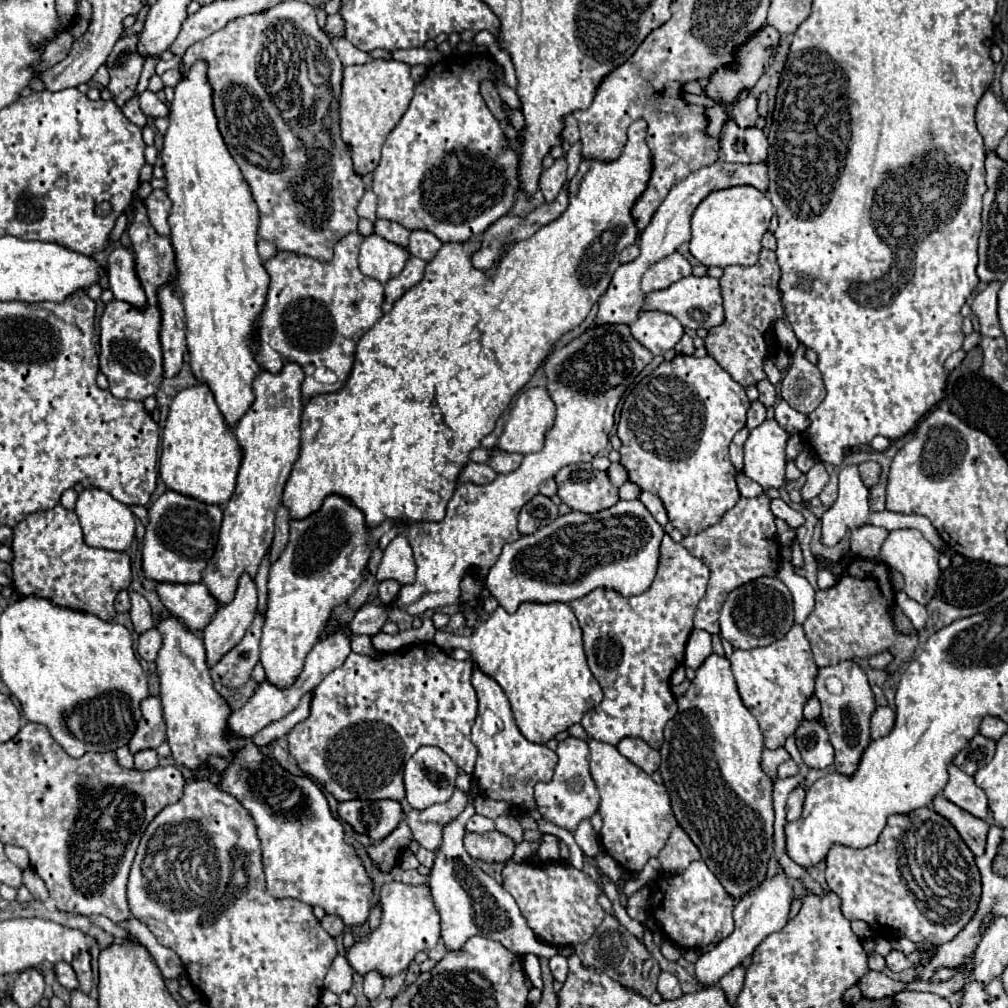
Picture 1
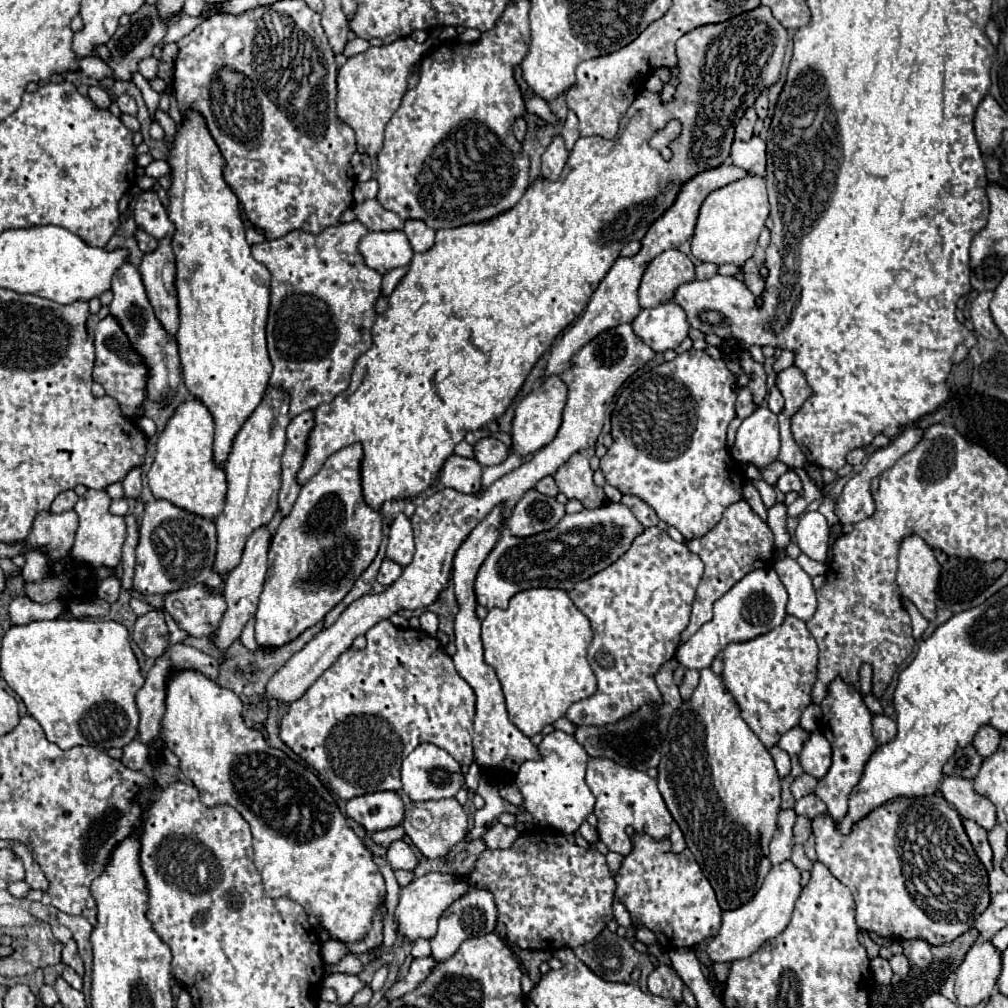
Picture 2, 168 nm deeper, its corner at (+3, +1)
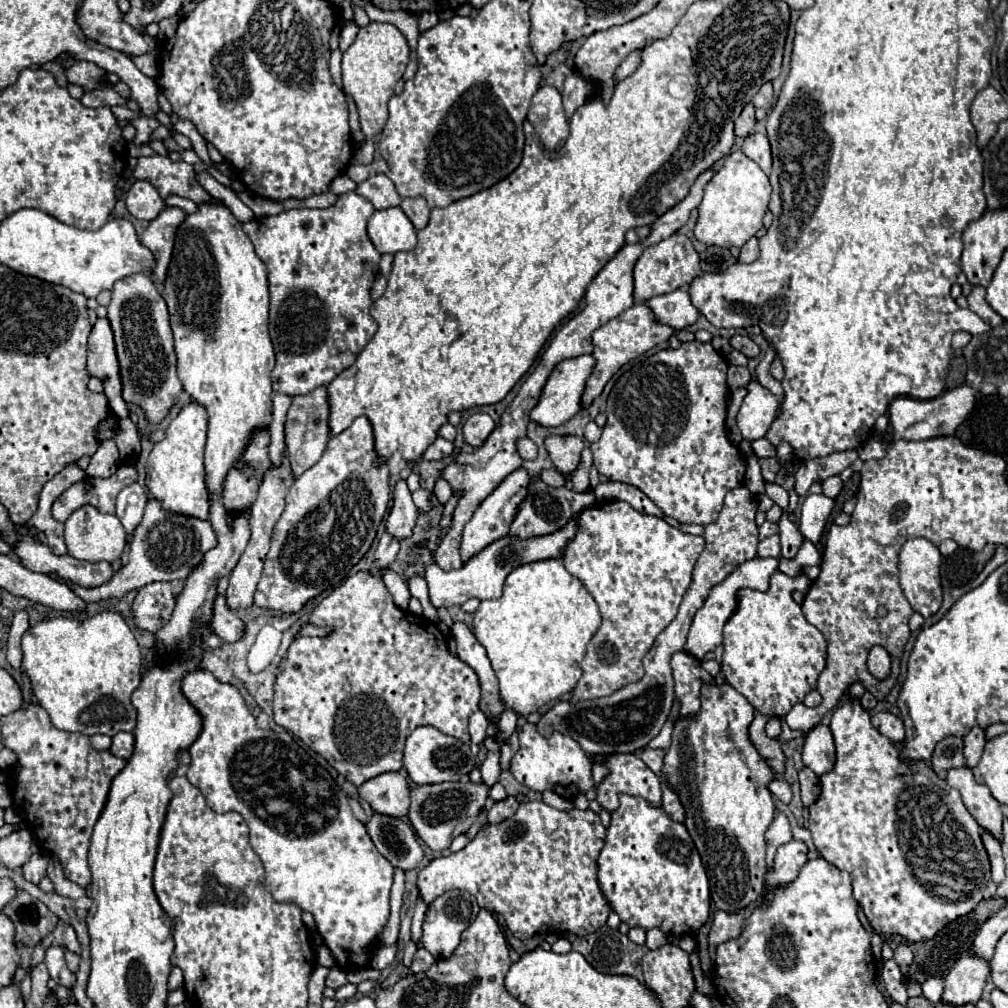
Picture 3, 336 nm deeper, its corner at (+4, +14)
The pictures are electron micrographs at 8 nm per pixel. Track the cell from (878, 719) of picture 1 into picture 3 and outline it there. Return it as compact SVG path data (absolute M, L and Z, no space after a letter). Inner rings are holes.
M876 712L872 716L872 724L888 740L892 740L896 744L904 740L904 724L896 714L892 714L892 712Z

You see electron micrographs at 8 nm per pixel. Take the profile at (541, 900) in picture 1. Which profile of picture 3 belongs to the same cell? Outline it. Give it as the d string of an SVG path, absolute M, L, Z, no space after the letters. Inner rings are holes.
M544 802L520 804L518 812L500 822L486 824L470 840L466 848L456 854L434 858L426 868L418 872L418 892L424 904L434 902L440 894L448 890L468 890L478 898L478 906L490 912L498 912L506 920L506 928L520 940L528 940L534 934L592 934L608 920L610 906L604 894L600 894L600 884L596 882L596 854L604 846L604 826L600 816L592 810L572 810L562 812Z

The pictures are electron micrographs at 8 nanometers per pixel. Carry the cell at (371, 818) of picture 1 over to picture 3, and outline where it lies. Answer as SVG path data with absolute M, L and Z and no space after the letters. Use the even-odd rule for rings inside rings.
M384 772L358 788L360 798L378 814L402 818L410 806L408 782L398 772Z

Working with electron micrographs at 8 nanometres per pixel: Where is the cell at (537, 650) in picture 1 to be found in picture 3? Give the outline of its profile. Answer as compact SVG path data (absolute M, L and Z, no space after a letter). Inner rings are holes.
M540 560L524 564L510 572L504 584L504 594L498 600L482 600L474 612L474 634L480 644L486 648L492 668L500 682L500 694L506 708L528 716L538 712L552 700L562 698L570 692L582 676L580 662L584 660L586 646L594 632L600 626L600 610L588 590L568 574L564 562L558 560Z

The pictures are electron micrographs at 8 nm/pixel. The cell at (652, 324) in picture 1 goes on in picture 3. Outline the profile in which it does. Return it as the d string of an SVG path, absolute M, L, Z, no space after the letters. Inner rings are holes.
M678 288L674 292L650 298L644 304L654 312L656 322L672 326L674 330L682 330L694 324L698 318L698 310L692 306L686 288Z

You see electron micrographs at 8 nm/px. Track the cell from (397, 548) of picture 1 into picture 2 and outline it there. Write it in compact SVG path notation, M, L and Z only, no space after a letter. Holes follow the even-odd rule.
M399 513L391 525L391 531L389 531L387 557L405 567L411 563L413 551L415 551L415 547L413 547L411 521L405 517L405 513Z

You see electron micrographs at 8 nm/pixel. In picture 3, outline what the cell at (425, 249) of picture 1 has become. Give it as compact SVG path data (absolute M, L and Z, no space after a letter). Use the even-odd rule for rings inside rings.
M404 198L402 204L400 204L400 208L410 218L410 222L414 224L416 230L422 230L428 224L430 208L426 206L426 200L424 198Z

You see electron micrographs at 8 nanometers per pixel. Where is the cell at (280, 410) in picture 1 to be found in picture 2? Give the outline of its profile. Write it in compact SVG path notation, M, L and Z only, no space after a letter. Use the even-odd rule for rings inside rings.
M269 387L261 405L253 411L233 441L233 451L225 463L227 495L225 509L215 519L217 559L215 571L225 573L237 567L249 535L271 521L277 511L277 493L281 487L281 455L285 449L285 427L289 425L289 395Z

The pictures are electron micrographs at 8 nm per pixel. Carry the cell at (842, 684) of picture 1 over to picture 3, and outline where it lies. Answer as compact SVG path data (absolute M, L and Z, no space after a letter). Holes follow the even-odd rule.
M848 698L844 704L840 704L840 706L836 706L836 710L834 710L834 714L832 714L832 720L830 720L830 730L832 730L832 736L834 736L834 742L836 742L836 762L834 762L834 768L828 772L828 774L822 774L820 776L820 796L816 798L816 802L810 806L810 816L808 816L808 828L810 828L810 832L812 832L812 840L814 840L814 844L816 844L816 848L818 848L818 852L822 854L822 858L826 858L830 864L834 864L834 866L838 866L838 868L844 868L844 870L848 870L850 872L850 876L852 876L852 886L854 886L854 898L858 900L858 904L862 906L862 910L864 910L864 914L866 914L866 918L868 918L868 922L872 924L872 928L878 932L878 934L900 934L900 936L904 936L908 942L920 942L920 940L930 940L930 938L934 938L948 922L952 922L952 920L956 920L956 918L960 918L960 916L964 916L964 914L970 914L976 906L978 906L978 902L984 898L984 890L986 890L986 886L990 884L990 862L988 862L988 856L986 856L986 850L984 850L984 846L982 846L982 840L980 840L980 826L978 826L978 822L972 818L972 814L966 810L966 806L962 804L962 798L960 798L960 794L954 790L954 788L950 788L948 784L944 784L940 778L936 778L934 774L932 774L932 768L926 764L926 762L914 762L912 766L910 764L904 764L904 762L900 762L898 760L898 746L894 744L894 742L890 742L886 736L882 736L872 724L870 724L870 714L862 708L862 704L860 704L860 698Z

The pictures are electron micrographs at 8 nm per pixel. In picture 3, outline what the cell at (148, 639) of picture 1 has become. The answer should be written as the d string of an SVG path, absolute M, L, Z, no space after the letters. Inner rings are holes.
M152 582L138 590L138 596L132 604L134 622L140 630L148 630L156 634L160 630L172 610L174 610L174 596L172 596L172 584L170 582Z

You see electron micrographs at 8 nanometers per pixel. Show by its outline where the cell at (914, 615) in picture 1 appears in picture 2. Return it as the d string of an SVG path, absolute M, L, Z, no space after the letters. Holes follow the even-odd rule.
M903 599L903 605L905 605L905 609L909 611L909 615L911 615L911 627L913 627L913 637L915 639L919 639L921 635L923 635L923 631L927 629L927 619L917 611L917 607L913 605L913 603L909 603L907 599Z

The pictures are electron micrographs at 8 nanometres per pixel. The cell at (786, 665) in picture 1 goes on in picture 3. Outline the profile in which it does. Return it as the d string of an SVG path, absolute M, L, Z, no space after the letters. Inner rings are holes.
M776 572L768 592L740 590L738 610L724 626L722 674L756 712L768 718L784 718L794 704L802 702L804 696L816 688L816 678L826 664L824 636L816 626L808 624L802 608L792 600L796 580L808 580L808 576L790 578Z

